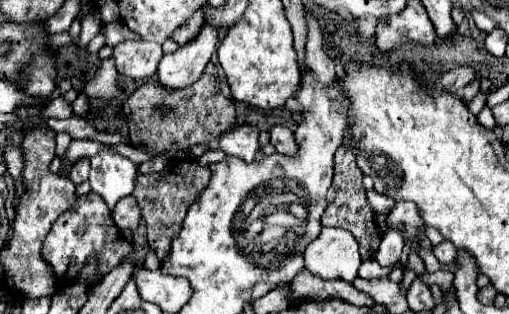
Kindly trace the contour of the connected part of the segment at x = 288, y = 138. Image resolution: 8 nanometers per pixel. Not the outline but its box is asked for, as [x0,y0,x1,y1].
[269,124,297,154]

